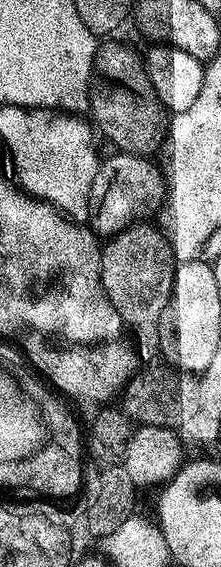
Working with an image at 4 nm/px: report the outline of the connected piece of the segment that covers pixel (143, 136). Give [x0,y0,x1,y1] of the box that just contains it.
[88,37,164,156]

